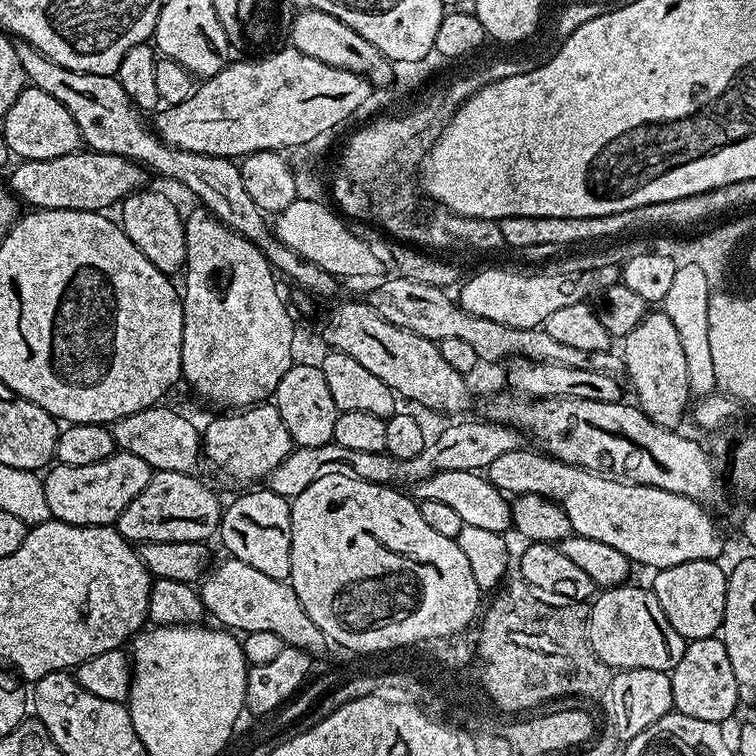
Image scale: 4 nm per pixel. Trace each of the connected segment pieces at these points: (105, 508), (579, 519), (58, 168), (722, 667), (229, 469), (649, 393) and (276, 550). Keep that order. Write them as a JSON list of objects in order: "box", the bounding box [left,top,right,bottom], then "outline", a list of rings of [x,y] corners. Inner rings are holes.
[{"box":[43,450,153,526],"outline":[[[120,450],[115,456],[106,458],[106,462],[93,462],[90,466],[66,466],[57,463],[55,466],[49,467],[47,472],[48,476],[46,474],[43,477],[45,496],[55,519],[67,524],[106,524],[112,526],[122,514],[122,510],[126,510],[126,506],[130,506],[130,502],[134,502],[134,498],[138,498],[138,494],[142,494],[142,490],[146,490],[146,482],[150,482],[153,468],[142,458]]]},{"box":[486,446,724,570],"outline":[[[528,446],[516,450],[509,450],[501,454],[489,464],[486,469],[488,481],[500,492],[515,498],[522,494],[538,494],[547,500],[553,500],[566,510],[566,518],[570,518],[573,533],[586,538],[594,538],[594,542],[606,542],[606,546],[614,546],[633,565],[645,564],[651,570],[678,566],[682,562],[691,560],[721,559],[724,552],[724,536],[718,525],[712,521],[707,507],[699,500],[691,500],[682,494],[670,494],[670,490],[662,490],[658,486],[645,484],[629,484],[627,480],[601,476],[599,472],[591,472],[573,464],[556,460],[543,451],[531,452]]]},{"box":[6,150,145,212],"outline":[[[81,150],[62,154],[62,158],[46,158],[45,160],[20,160],[13,170],[12,177],[6,180],[17,201],[23,202],[29,209],[39,210],[82,210],[83,212],[104,212],[108,207],[119,205],[125,196],[141,191],[145,187],[145,169],[135,160],[127,160],[118,154],[102,154],[91,150]]]},{"box":[670,636,741,725],"outline":[[[707,636],[701,640],[689,640],[685,643],[682,662],[674,666],[670,673],[674,698],[672,707],[677,713],[690,718],[723,725],[741,707],[738,698],[738,682],[734,682],[734,669],[726,654],[723,639]]]},{"box":[202,402,294,486],"outline":[[[261,402],[251,408],[220,415],[224,416],[210,421],[208,429],[203,429],[202,452],[218,471],[244,484],[240,486],[255,485],[252,484],[255,480],[263,481],[294,448],[286,422],[282,422],[282,414],[278,414],[275,403]]]},{"box":[622,310,693,429],"outline":[[[649,310],[646,318],[642,318],[642,322],[622,338],[622,344],[624,372],[636,387],[635,403],[658,426],[679,429],[680,419],[689,411],[693,394],[690,373],[686,370],[686,350],[682,338],[678,338],[674,322],[666,318],[663,310]]]},{"box":[218,490,292,580],"outline":[[[244,490],[232,505],[223,509],[218,529],[218,540],[224,543],[229,557],[270,574],[270,578],[288,580],[292,575],[292,505],[278,494],[262,490]]]}]

